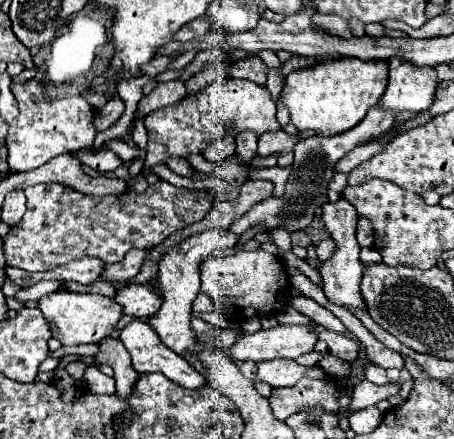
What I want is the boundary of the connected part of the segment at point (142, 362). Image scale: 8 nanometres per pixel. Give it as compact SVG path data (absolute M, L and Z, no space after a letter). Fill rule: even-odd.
M134 320L130 322L122 332L120 332L120 340L124 342L124 346L128 348L130 356L132 356L132 368L136 372L162 372L168 380L188 388L188 390L194 390L194 388L202 388L206 386L206 378L192 366L188 364L182 356L178 356L176 352L172 352L168 346L164 346L160 342L160 338L156 336L156 330L150 328L148 322L144 320Z

